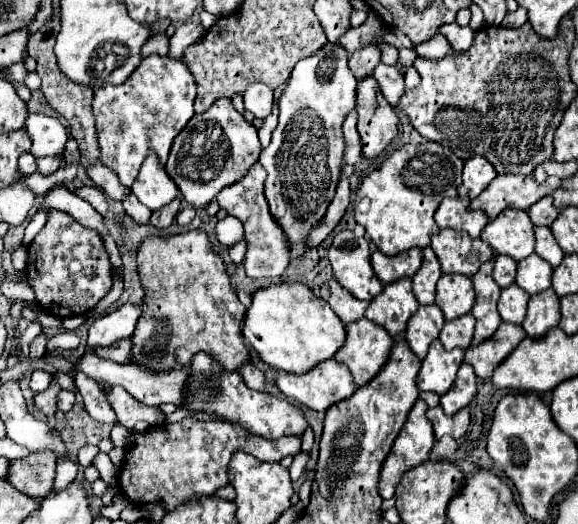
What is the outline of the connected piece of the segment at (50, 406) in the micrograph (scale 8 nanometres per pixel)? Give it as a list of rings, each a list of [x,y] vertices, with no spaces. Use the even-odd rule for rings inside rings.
[[[51,381],[47,391],[35,395],[35,405],[37,405],[39,411],[43,411],[47,415],[47,425],[51,425],[51,427],[57,423],[55,411],[57,411],[57,395],[59,395],[59,391],[61,391],[61,387],[57,385],[57,381]]]

